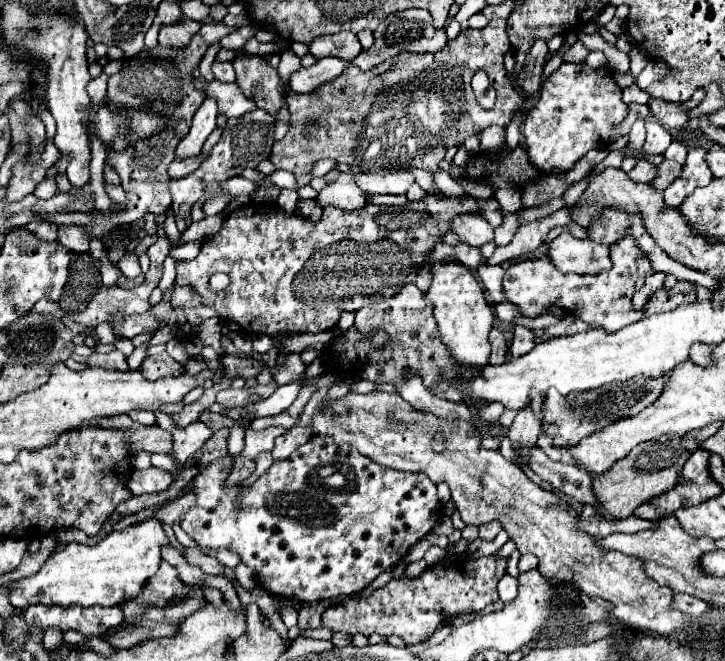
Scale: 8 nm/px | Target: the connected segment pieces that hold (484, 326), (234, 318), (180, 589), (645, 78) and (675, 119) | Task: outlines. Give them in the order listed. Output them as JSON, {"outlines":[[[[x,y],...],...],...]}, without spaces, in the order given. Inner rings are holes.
{"outlines":[[[[449,262],[449,264],[433,264],[433,282],[429,288],[429,300],[435,302],[435,320],[437,326],[441,330],[441,338],[445,342],[445,346],[449,348],[451,356],[455,358],[455,362],[459,366],[485,366],[491,354],[491,346],[489,346],[489,332],[493,328],[493,310],[485,300],[485,294],[481,290],[481,284],[477,282],[477,278],[473,276],[473,272],[461,264]]],[[[425,196],[423,200],[417,200],[417,202],[407,202],[405,206],[375,206],[375,204],[367,204],[359,210],[351,210],[351,212],[345,212],[345,210],[337,210],[333,206],[325,206],[323,208],[323,218],[321,222],[305,222],[299,214],[287,214],[283,208],[279,208],[277,204],[245,204],[245,206],[239,206],[235,210],[231,210],[225,220],[223,220],[223,226],[217,234],[213,234],[209,240],[203,242],[201,246],[201,252],[195,260],[179,260],[177,262],[177,280],[175,280],[175,286],[193,286],[199,296],[203,298],[203,304],[215,308],[221,318],[225,322],[235,322],[239,324],[241,332],[243,334],[269,334],[269,336],[275,336],[275,334],[301,334],[301,332],[323,332],[323,330],[333,330],[339,322],[339,314],[349,310],[349,312],[357,312],[361,306],[365,304],[373,304],[373,302],[381,302],[381,300],[387,300],[391,298],[393,294],[397,294],[397,290],[401,290],[401,286],[409,284],[415,280],[417,272],[421,270],[421,266],[425,266],[425,260],[429,256],[429,248],[435,246],[435,240],[439,242],[441,236],[449,230],[451,226],[451,220],[457,216],[457,214],[463,214],[463,212],[477,212],[479,210],[479,202],[477,198],[471,198],[471,196],[465,196],[465,198],[447,198],[447,196]],[[217,272],[223,272],[231,278],[229,286],[221,292],[211,292],[209,290],[209,278]]],[[[165,560],[161,562],[159,570],[155,572],[155,576],[151,576],[141,594],[133,600],[127,600],[123,602],[123,612],[125,612],[125,618],[129,620],[129,616],[135,616],[139,614],[141,610],[145,610],[145,606],[171,606],[173,602],[185,598],[185,594],[189,594],[189,586],[185,582],[181,582],[177,570],[167,564]]],[[[661,60],[650,61],[637,76],[637,85],[645,90],[651,83],[658,82],[671,75],[671,69]]],[[[697,90],[689,102],[683,102],[681,106],[673,102],[657,102],[655,98],[649,100],[649,108],[655,114],[655,118],[671,132],[681,132],[689,120],[689,112],[701,104],[705,98],[705,90]]]]}

